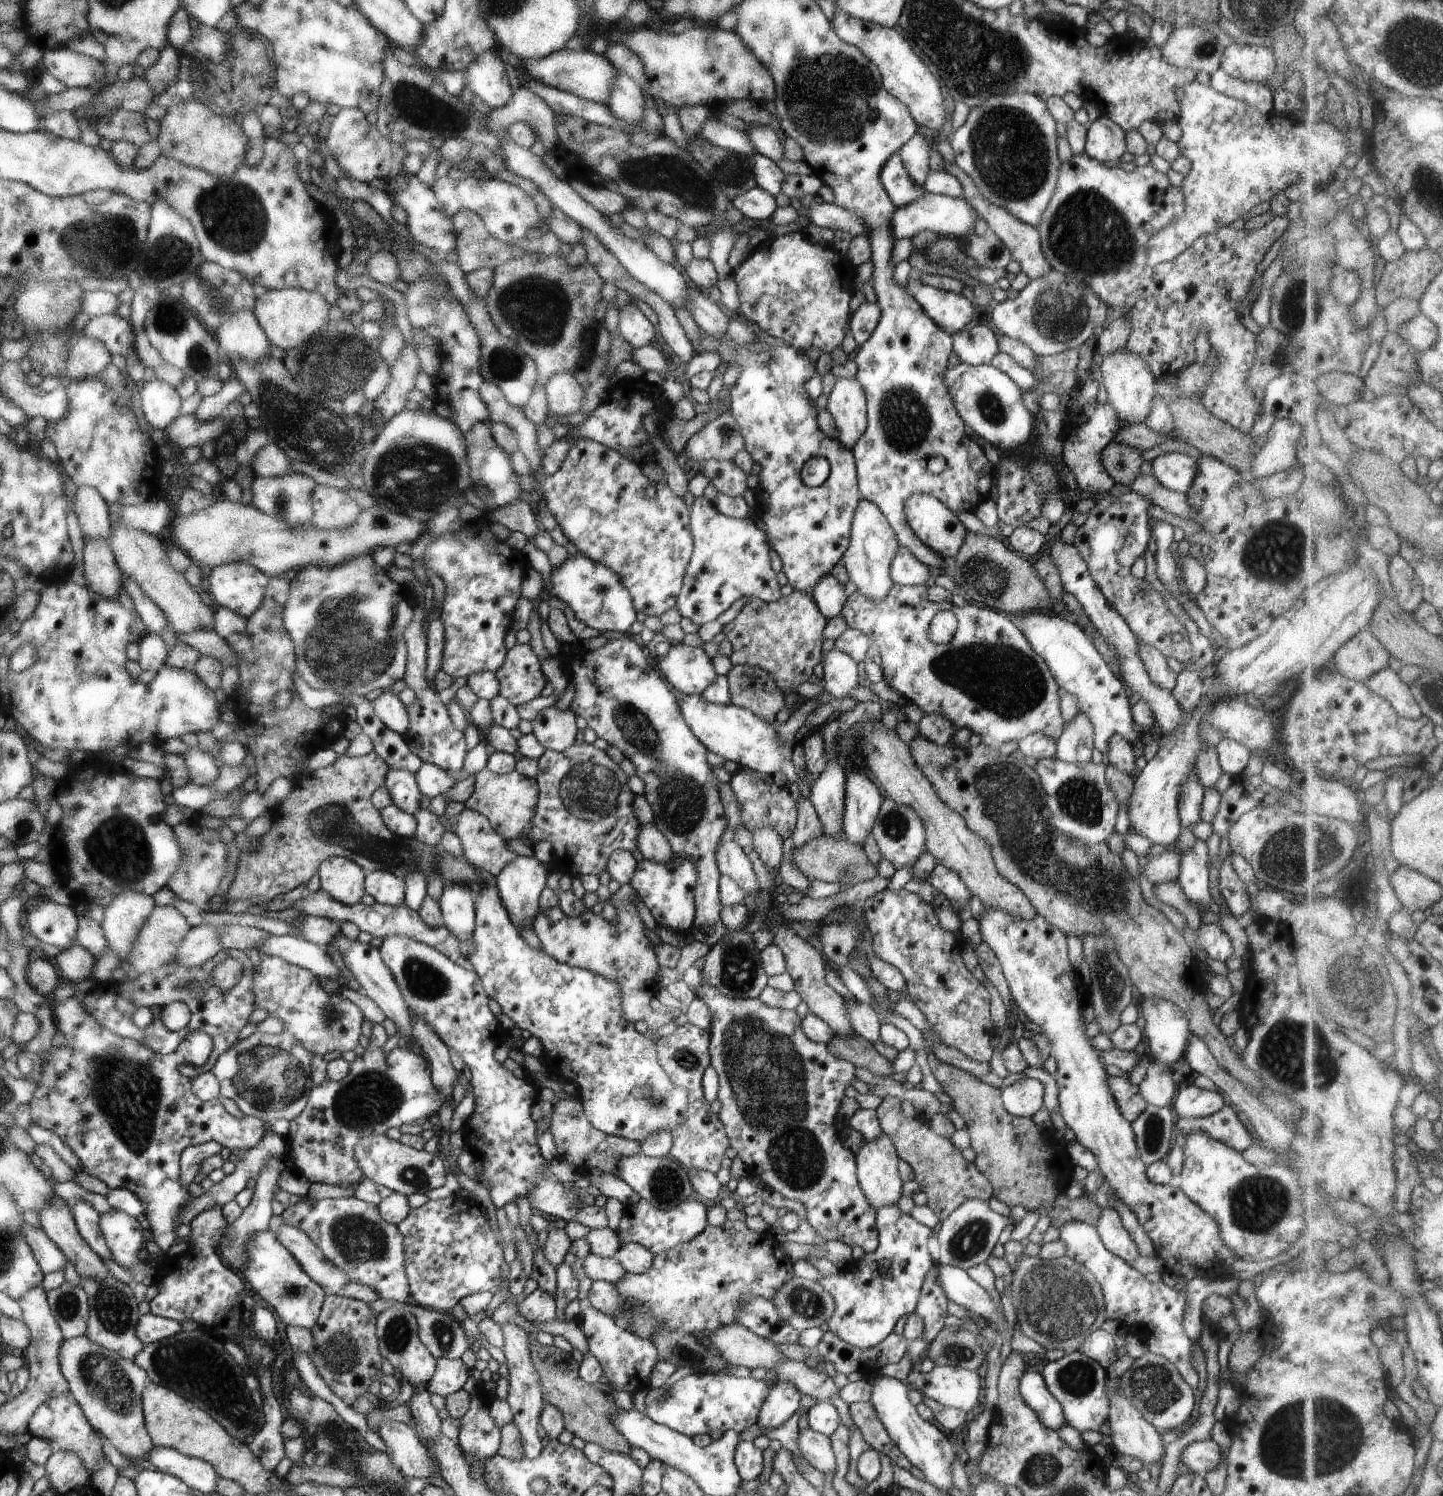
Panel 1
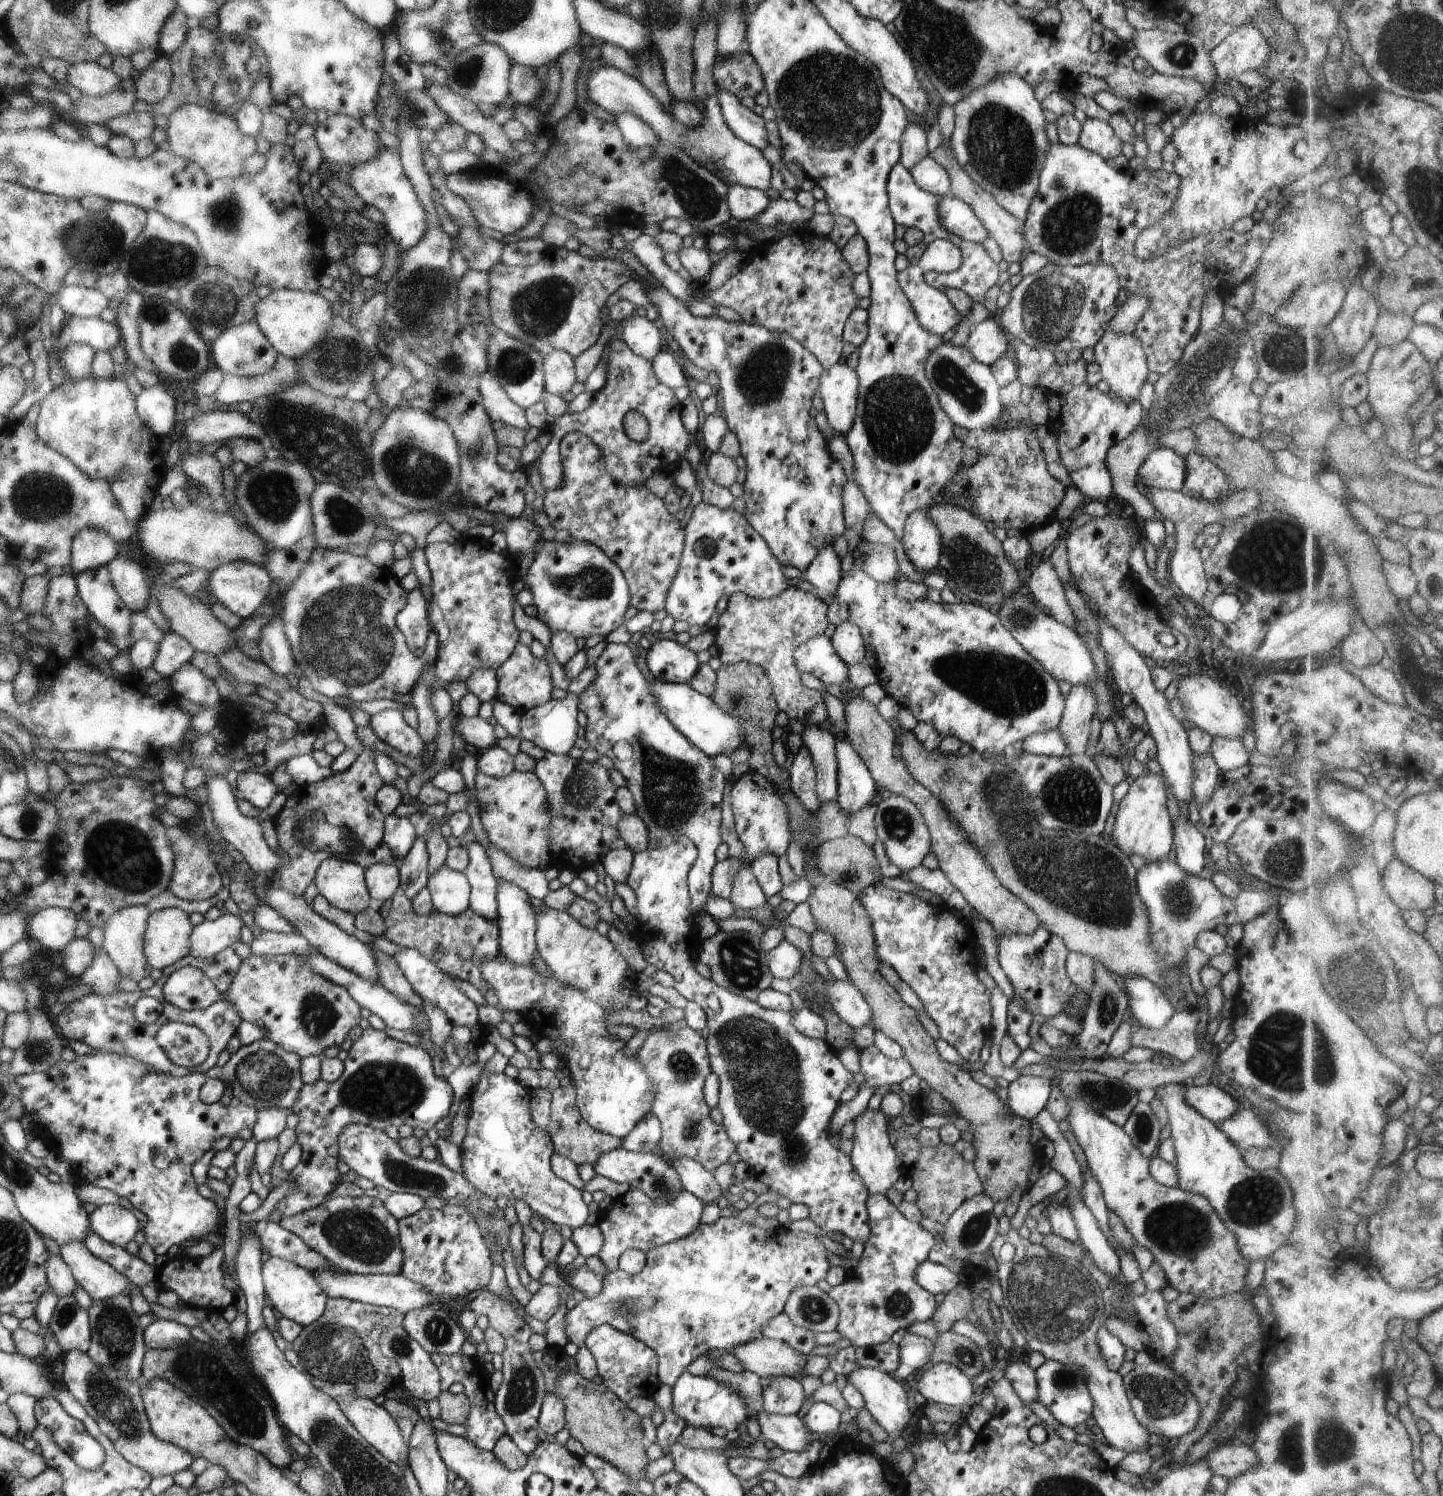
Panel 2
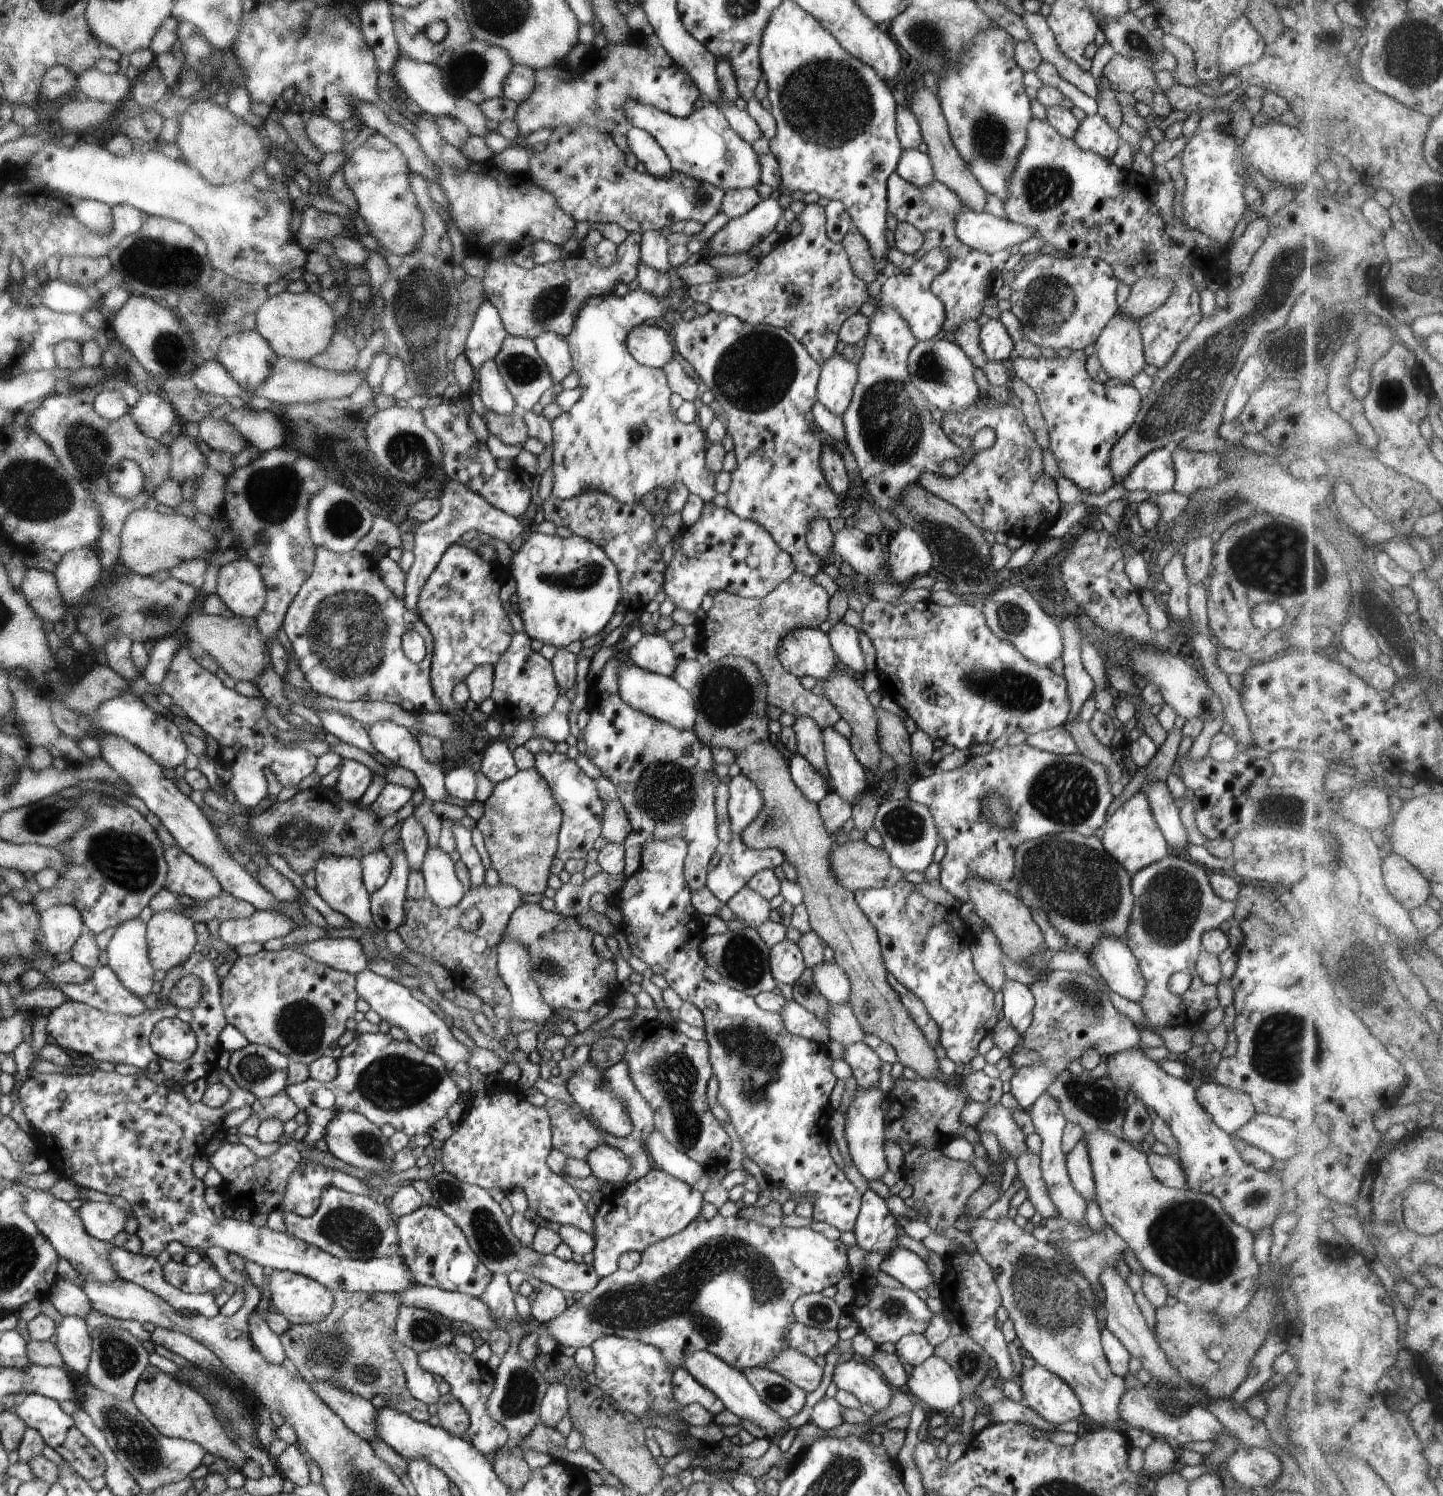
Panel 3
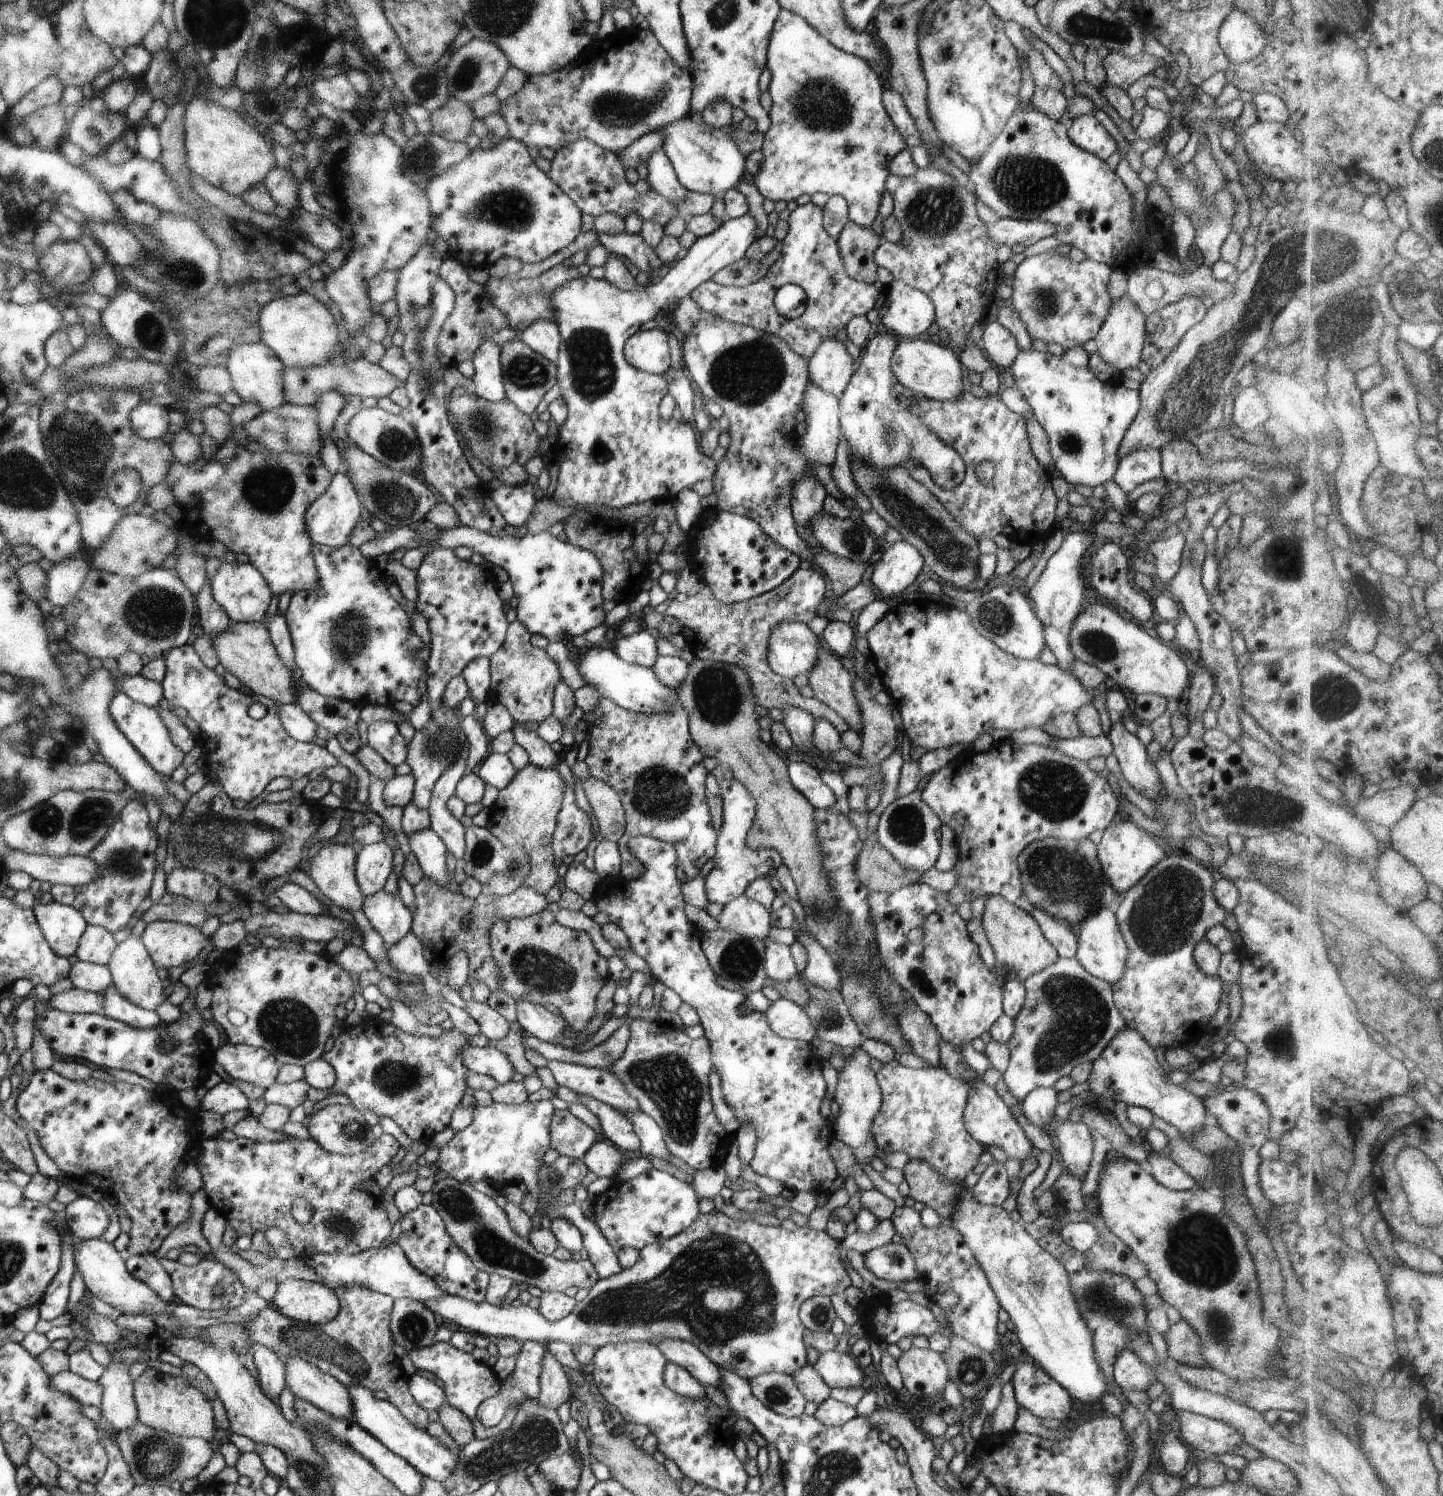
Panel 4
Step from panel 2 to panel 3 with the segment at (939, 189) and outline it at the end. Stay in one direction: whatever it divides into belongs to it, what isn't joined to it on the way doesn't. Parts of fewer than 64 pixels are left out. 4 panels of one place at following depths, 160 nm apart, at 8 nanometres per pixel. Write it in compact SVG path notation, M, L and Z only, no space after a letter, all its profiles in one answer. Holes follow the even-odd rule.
M918 149L903 150L895 171L918 188L929 185L935 179L930 157Z

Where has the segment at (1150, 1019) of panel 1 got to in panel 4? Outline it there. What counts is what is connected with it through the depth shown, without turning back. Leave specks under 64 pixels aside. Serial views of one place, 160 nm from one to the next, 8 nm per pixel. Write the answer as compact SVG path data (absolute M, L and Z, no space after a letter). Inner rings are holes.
M1102 907L1090 913L1075 929L1077 936L1078 962L1096 978L1114 984L1122 975L1125 967L1128 947L1119 929L1115 908Z

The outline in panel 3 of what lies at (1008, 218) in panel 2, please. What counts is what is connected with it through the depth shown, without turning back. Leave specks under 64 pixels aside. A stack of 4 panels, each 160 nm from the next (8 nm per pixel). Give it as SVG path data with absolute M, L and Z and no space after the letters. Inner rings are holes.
M914 88L911 98L912 111L920 122L924 144L928 146L927 155L933 164L934 176L938 182L951 188L964 201L971 211L983 211L986 206L986 191L969 171L968 165L956 150L949 135L948 125L942 114L939 98L928 88Z

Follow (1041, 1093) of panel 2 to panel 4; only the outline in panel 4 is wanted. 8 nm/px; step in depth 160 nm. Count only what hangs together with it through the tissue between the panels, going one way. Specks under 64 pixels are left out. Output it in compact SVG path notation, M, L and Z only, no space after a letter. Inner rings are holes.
M1074 956L1059 958L1044 970L1029 976L1024 985L1025 1003L1014 1018L1015 1031L1006 1043L1010 1056L1005 1071L1001 1073L1009 1091L1021 1100L1038 1087L1052 1087L1062 1076L1068 1076L1077 1064L1093 1063L1106 1048L1109 1040L1127 1026L1116 1008L1111 984L1092 976Z

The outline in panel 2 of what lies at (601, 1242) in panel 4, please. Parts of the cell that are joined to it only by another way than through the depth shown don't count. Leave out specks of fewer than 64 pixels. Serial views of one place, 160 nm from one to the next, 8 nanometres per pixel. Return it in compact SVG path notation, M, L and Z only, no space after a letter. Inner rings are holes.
M481 1071L478 1082L468 1094L470 1102L467 1131L462 1143L461 1167L463 1175L482 1192L488 1193L492 1198L507 1196L513 1203L515 1200L524 1200L531 1211L556 1226L568 1226L575 1229L587 1223L590 1212L588 1205L582 1199L582 1191L558 1178L551 1169L551 1156L555 1153L550 1135L545 1130L540 1130L531 1117L529 1104L532 1091L522 1086L521 1082L510 1078L508 1075L491 1074Z

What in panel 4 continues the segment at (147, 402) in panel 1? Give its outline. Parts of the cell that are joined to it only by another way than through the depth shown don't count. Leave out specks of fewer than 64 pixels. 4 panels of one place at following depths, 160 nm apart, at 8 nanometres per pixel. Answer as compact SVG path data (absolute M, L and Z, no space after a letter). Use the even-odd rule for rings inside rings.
M139 404L130 416L133 431L143 439L162 439L170 432L170 420L174 420L172 407Z

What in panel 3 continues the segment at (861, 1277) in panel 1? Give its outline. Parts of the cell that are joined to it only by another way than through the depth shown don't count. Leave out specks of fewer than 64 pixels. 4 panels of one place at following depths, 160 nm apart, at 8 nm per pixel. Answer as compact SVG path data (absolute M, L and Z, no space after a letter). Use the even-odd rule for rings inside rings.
M868 1189L861 1196L861 1207L854 1234L856 1245L868 1252L886 1251L885 1258L900 1247L896 1244L896 1224L902 1220L893 1216L885 1200ZM878 1283L870 1287L858 1287L852 1306L843 1312L848 1314L852 1322L859 1326L860 1332L866 1334L878 1347L884 1342L896 1344L900 1338L910 1333L923 1334L935 1315L928 1309L926 1301L920 1299L915 1291L906 1288L891 1289Z

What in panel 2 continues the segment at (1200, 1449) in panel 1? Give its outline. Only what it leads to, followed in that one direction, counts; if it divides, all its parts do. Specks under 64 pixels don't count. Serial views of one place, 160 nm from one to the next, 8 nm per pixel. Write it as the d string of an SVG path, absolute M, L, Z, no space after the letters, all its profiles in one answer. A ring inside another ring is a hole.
M1249 1441L1220 1444L1208 1452L1206 1458L1214 1474L1228 1480L1239 1477L1259 1464L1258 1453Z

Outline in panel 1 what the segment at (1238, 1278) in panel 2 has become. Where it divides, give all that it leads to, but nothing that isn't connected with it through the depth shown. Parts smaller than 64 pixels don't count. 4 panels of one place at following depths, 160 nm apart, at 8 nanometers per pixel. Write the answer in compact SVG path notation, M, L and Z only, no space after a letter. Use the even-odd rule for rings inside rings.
M985 907L978 924L982 940L998 957L1013 1003L1016 1003L1018 1009L1022 1010L1034 1024L1042 1028L1042 1033L1052 1043L1051 1055L1057 1062L1054 1075L1058 1089L1059 1114L1064 1118L1067 1128L1076 1135L1075 1140L1092 1152L1098 1164L1097 1171L1104 1176L1115 1196L1135 1214L1152 1241L1156 1256L1164 1261L1164 1271L1181 1276L1185 1284L1195 1278L1204 1278L1208 1281L1230 1278L1230 1266L1237 1256L1223 1241L1216 1220L1204 1212L1199 1204L1190 1200L1182 1189L1177 1188L1176 1183L1161 1185L1153 1183L1147 1177L1147 1165L1143 1163L1138 1152L1132 1125L1122 1116L1110 1092L1108 1075L1104 1069L1105 1065L1102 1064L1100 1051L1091 1046L1092 1038L1085 1034L1085 1024L1080 1017L1082 1016L1080 1007L1084 1003L1078 992L1080 978L1070 966L1067 936L1038 914L1031 921L1025 921L990 907Z

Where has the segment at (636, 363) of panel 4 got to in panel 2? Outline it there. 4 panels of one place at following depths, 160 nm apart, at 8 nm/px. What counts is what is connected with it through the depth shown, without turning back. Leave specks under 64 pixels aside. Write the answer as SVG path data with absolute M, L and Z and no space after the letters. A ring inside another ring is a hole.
M634 314L625 318L620 332L628 348L639 357L651 361L662 348L662 336L654 321Z

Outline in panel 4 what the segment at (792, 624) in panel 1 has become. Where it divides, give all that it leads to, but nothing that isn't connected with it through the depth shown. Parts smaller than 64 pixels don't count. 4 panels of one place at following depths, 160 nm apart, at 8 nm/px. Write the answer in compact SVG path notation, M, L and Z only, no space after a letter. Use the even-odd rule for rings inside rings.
M805 564L780 586L750 600L726 604L716 600L711 588L706 586L681 602L670 595L659 610L663 616L678 620L680 634L696 659L720 661L745 670L752 683L756 705L767 709L796 707L805 710L816 719L828 720L842 734L850 726L837 712L814 697L800 695L792 679L776 674L767 661L767 640L773 628L784 621L807 623L812 620L818 615L823 599L828 595L828 586L828 580L815 567Z

